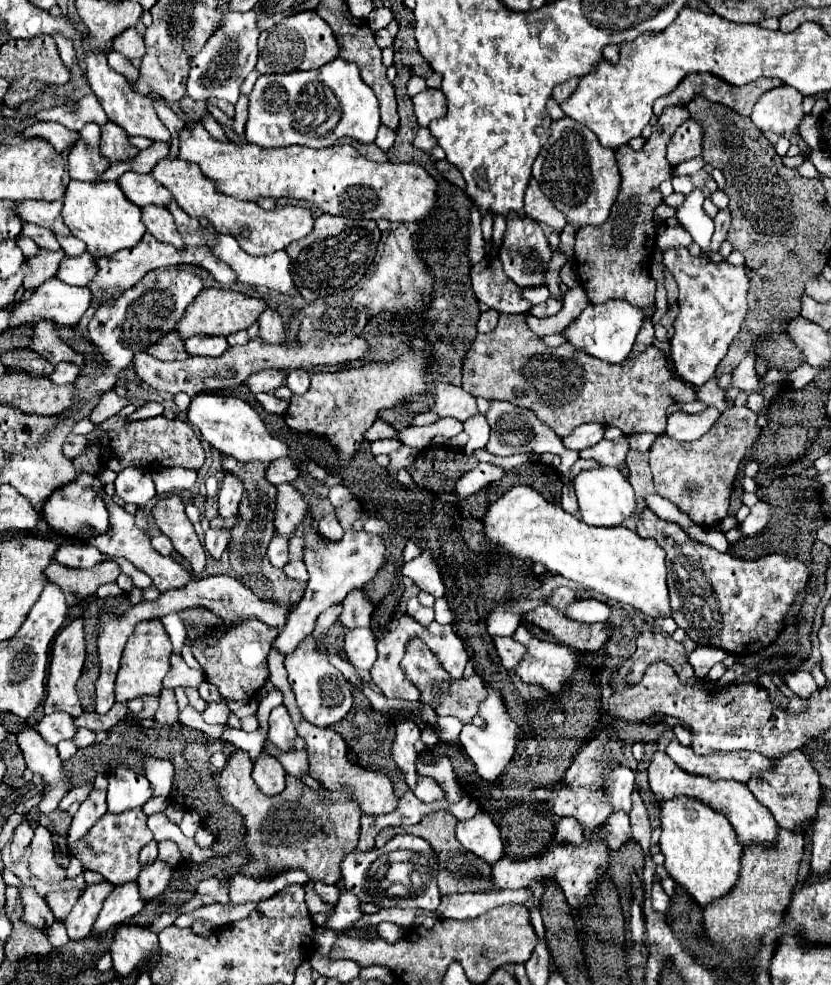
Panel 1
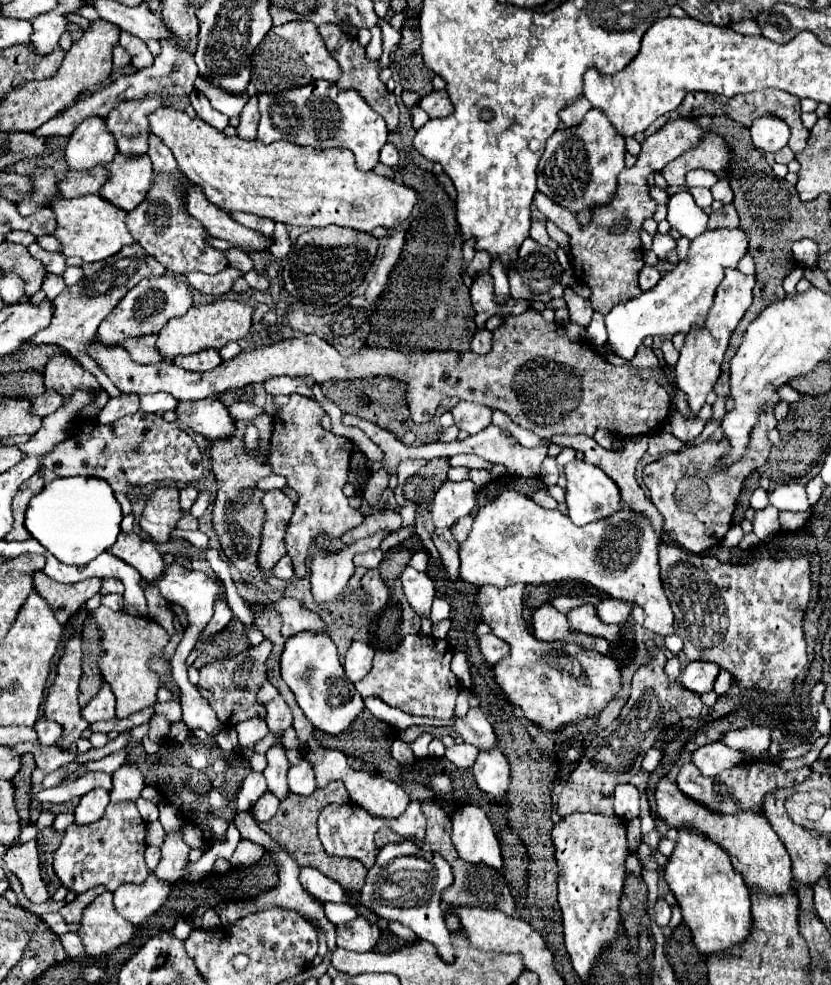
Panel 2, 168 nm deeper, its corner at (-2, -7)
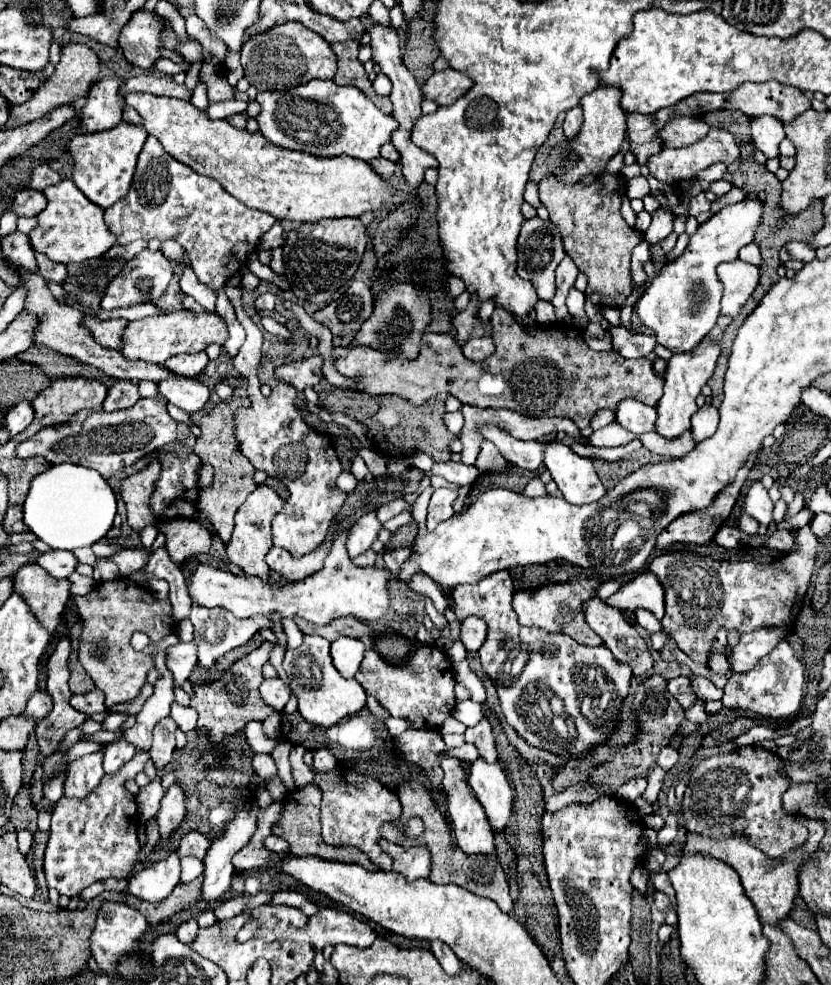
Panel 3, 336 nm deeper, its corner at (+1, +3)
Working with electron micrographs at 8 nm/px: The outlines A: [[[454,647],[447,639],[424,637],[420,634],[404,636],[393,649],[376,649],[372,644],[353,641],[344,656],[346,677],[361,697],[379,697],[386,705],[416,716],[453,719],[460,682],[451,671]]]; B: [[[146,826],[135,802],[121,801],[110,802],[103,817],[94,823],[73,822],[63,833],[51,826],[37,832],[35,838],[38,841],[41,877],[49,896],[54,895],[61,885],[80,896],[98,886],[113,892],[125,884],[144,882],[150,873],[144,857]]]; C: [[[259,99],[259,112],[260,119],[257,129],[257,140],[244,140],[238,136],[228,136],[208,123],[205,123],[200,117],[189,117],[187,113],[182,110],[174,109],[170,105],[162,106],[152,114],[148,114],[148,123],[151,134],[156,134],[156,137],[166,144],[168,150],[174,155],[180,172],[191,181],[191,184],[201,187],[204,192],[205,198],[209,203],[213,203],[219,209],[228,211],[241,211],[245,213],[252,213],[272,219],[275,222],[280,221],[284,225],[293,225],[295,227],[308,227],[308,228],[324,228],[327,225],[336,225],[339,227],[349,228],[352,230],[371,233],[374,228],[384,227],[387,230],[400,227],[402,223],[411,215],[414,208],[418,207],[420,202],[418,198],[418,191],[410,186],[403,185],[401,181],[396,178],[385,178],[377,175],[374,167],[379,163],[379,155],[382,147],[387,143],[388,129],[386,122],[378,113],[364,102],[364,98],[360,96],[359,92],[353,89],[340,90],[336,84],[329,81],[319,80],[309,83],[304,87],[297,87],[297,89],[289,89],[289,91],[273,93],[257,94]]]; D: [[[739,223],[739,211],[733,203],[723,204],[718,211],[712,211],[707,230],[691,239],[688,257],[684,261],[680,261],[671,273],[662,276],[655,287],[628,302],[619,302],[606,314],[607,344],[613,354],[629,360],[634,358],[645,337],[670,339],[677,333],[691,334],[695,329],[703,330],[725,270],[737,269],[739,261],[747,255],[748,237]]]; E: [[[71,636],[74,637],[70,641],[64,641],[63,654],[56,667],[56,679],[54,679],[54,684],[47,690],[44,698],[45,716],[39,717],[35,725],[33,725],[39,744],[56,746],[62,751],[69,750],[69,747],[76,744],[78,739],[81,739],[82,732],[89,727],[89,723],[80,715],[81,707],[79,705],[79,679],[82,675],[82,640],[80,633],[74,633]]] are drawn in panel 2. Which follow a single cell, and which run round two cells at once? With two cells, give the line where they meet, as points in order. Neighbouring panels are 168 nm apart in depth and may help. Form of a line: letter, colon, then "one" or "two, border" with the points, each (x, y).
A: two, border (375, 650), (371, 667), (355, 684)
B: two, border (62, 833), (59, 845), (52, 854), (52, 870), (61, 884)
C: two, border (256, 140), (268, 143), (282, 139), (320, 149), (347, 149), (360, 170), (372, 170)
D: two, border (739, 226), (723, 227), (707, 230)
E: two, border (45, 716), (55, 720), (62, 727), (55, 745)

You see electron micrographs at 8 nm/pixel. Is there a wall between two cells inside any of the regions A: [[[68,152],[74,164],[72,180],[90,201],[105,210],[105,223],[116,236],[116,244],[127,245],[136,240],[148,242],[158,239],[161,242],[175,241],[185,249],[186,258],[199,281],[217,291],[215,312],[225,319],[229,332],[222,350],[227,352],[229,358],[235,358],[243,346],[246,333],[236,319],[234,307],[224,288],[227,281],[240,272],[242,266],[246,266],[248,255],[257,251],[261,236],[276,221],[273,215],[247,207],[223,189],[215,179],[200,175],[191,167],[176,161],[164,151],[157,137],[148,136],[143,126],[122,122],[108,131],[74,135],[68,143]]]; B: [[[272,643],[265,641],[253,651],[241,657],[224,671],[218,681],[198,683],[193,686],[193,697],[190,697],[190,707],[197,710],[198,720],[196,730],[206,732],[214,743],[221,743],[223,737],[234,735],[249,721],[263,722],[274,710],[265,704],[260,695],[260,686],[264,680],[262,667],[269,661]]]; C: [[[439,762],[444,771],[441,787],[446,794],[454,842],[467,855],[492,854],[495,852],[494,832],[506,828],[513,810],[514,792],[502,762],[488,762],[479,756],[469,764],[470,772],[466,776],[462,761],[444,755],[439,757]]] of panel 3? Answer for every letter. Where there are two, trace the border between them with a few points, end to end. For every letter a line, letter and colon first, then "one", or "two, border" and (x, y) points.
A: two, border (148, 136), (138, 155), (128, 191), (123, 197), (104, 209)
B: one
C: two, border (466, 776), (466, 781), (474, 797), (481, 805), (489, 826), (494, 831)

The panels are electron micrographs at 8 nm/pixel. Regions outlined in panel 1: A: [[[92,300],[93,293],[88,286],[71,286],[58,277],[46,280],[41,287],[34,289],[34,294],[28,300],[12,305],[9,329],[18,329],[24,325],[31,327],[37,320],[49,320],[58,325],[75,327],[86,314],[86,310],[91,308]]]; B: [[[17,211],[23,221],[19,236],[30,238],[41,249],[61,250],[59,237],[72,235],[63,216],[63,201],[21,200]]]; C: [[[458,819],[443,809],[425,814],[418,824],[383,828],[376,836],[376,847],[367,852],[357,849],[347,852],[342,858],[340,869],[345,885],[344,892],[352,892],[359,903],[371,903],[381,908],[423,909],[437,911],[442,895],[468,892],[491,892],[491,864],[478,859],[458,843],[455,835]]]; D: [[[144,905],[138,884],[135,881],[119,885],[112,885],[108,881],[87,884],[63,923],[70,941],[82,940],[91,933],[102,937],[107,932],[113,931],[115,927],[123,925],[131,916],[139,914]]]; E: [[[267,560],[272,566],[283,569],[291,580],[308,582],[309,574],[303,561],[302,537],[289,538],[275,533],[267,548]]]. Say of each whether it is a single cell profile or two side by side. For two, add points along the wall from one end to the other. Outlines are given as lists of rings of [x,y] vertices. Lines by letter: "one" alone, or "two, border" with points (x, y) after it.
A: one
B: two, border (23, 223), (30, 222), (45, 227), (56, 236)
C: two, border (375, 848), (399, 834), (419, 835), (437, 859), (436, 885), (443, 894)
D: two, border (114, 885), (103, 900), (93, 922), (92, 932)
E: two, border (289, 538), (287, 542), (288, 555), (283, 569)

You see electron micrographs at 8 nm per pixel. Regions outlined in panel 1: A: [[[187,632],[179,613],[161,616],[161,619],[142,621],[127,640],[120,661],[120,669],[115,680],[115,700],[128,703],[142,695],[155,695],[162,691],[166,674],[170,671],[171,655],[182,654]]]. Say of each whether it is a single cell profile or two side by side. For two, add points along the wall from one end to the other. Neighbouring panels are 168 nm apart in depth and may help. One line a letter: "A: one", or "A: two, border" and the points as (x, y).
A: two, border (161, 619), (168, 636), (173, 652)

